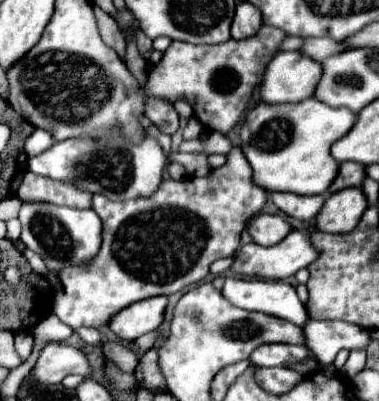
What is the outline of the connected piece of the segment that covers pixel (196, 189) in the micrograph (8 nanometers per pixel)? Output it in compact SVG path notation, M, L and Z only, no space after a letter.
M233 147L227 155L227 163L219 169L213 169L209 177L185 177L183 181L163 181L155 197L149 199L131 199L131 201L109 201L107 197L95 193L91 205L91 193L83 191L67 181L55 181L27 172L16 192L17 197L23 201L46 202L55 205L67 205L75 209L93 209L103 221L103 243L99 253L81 265L71 265L61 271L63 295L55 297L53 313L67 323L69 327L101 327L109 321L119 309L147 299L155 295L171 295L181 291L193 283L199 283L207 277L209 265L221 257L233 257L239 247L241 233L245 223L263 209L267 201L267 193L253 183L251 179L251 165L247 163L243 151Z

